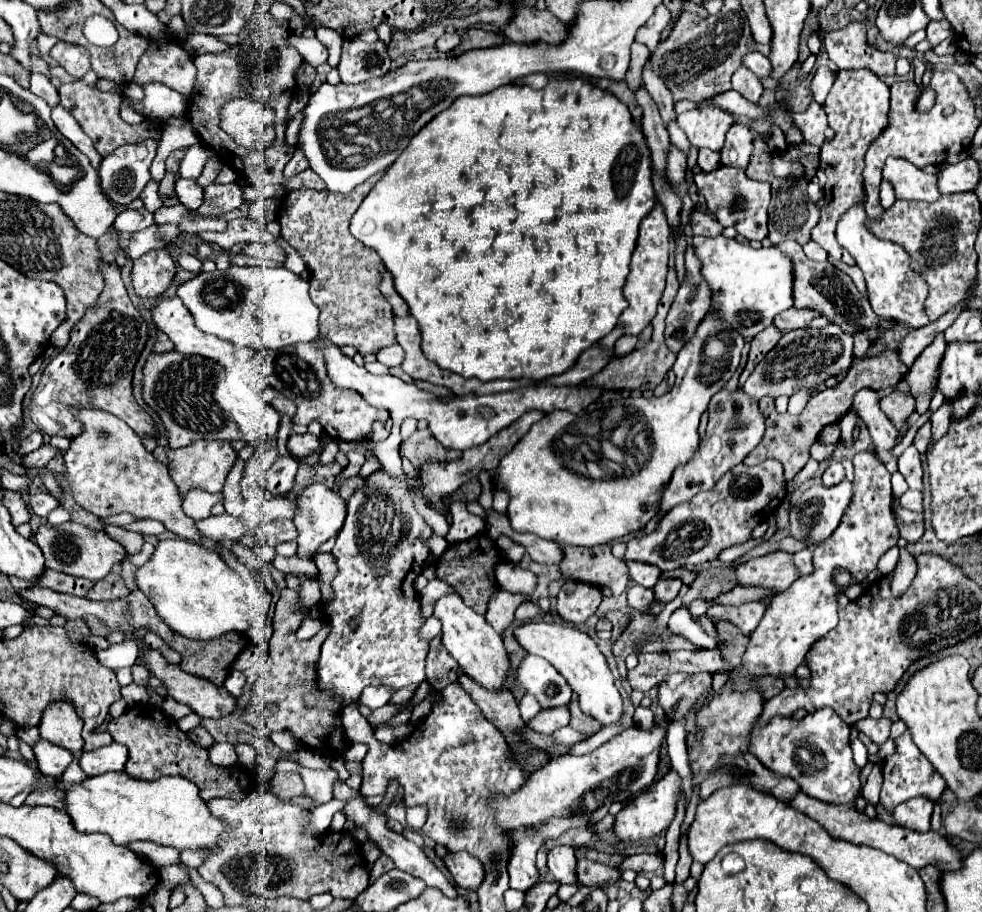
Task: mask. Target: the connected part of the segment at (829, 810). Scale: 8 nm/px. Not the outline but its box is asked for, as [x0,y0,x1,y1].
[790,792,960,870]

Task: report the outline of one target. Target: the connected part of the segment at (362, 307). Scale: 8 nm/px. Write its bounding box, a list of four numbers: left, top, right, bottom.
[276,172,396,356]

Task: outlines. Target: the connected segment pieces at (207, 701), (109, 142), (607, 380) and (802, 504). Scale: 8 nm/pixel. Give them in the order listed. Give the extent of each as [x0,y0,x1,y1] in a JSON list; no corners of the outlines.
[[140,648,236,718],[58,80,162,158],[582,268,680,390],[788,480,854,548]]

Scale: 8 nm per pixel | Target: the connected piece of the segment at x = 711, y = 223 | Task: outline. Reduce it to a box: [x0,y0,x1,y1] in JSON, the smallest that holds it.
[690,208,724,236]

